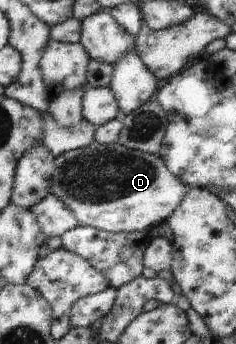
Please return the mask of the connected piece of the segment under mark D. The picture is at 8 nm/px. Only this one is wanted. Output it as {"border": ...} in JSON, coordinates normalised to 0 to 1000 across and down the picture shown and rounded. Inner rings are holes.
{"border":[[[394,410],[377,424],[339,430],[335,436],[309,433],[275,439],[267,448],[229,456],[225,494],[216,512],[216,564],[233,567],[292,610],[309,619],[309,628],[326,637],[335,657],[343,660],[403,660],[407,666],[453,672],[466,677],[517,677],[517,674],[581,674],[610,672],[631,657],[665,654],[674,645],[691,645],[703,634],[750,605],[775,567],[805,549],[784,532],[771,532],[733,503],[712,497],[699,474],[665,453],[636,451],[585,436],[555,436],[530,430],[504,416],[470,416],[458,422],[432,422]]]}

